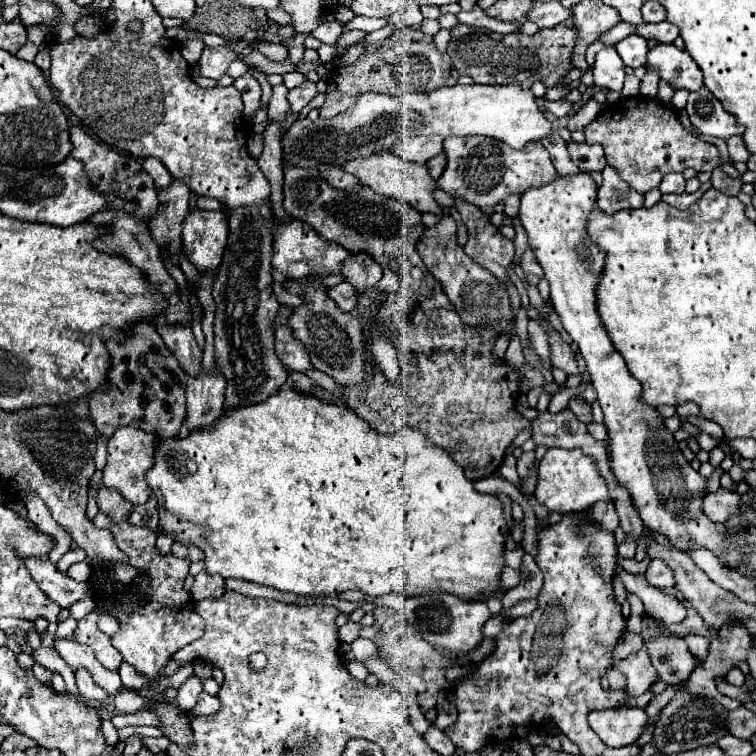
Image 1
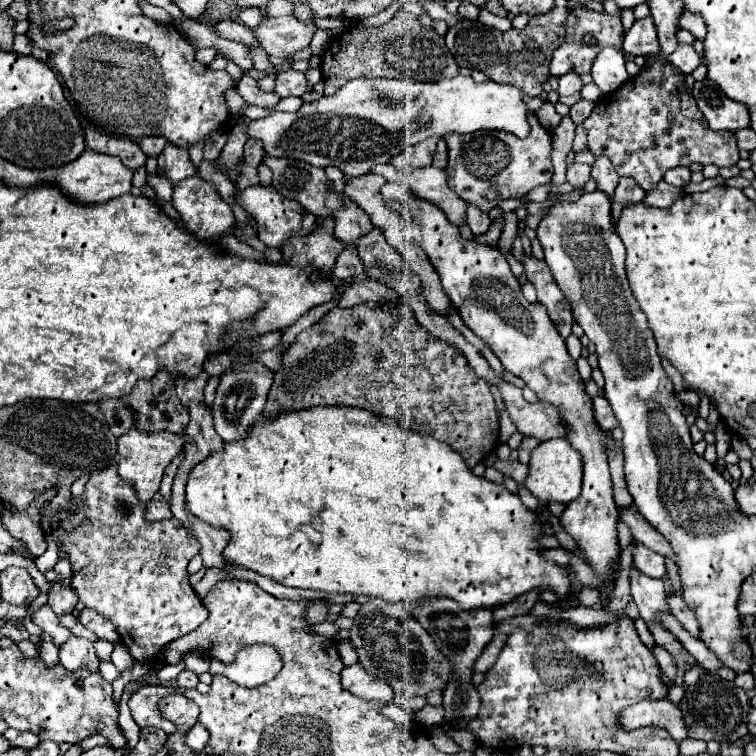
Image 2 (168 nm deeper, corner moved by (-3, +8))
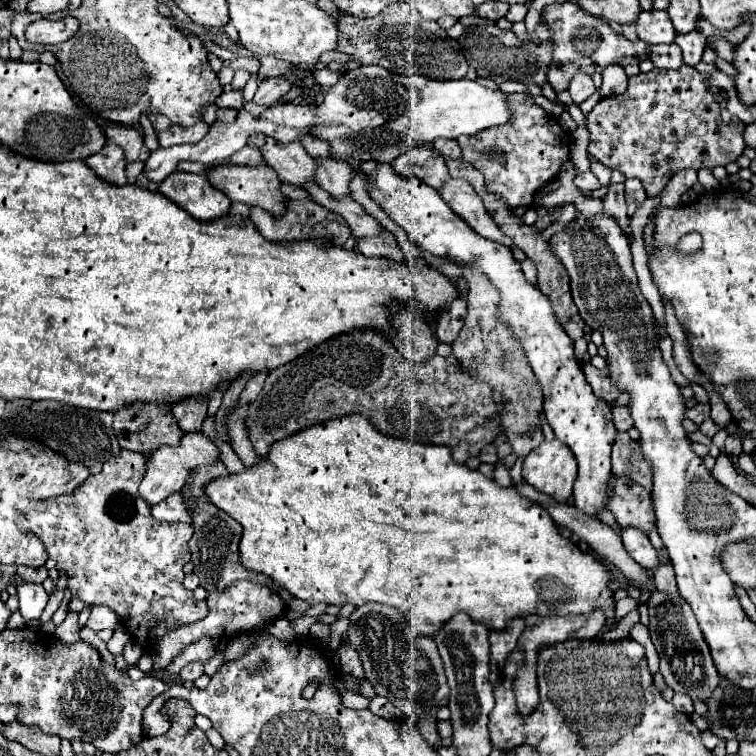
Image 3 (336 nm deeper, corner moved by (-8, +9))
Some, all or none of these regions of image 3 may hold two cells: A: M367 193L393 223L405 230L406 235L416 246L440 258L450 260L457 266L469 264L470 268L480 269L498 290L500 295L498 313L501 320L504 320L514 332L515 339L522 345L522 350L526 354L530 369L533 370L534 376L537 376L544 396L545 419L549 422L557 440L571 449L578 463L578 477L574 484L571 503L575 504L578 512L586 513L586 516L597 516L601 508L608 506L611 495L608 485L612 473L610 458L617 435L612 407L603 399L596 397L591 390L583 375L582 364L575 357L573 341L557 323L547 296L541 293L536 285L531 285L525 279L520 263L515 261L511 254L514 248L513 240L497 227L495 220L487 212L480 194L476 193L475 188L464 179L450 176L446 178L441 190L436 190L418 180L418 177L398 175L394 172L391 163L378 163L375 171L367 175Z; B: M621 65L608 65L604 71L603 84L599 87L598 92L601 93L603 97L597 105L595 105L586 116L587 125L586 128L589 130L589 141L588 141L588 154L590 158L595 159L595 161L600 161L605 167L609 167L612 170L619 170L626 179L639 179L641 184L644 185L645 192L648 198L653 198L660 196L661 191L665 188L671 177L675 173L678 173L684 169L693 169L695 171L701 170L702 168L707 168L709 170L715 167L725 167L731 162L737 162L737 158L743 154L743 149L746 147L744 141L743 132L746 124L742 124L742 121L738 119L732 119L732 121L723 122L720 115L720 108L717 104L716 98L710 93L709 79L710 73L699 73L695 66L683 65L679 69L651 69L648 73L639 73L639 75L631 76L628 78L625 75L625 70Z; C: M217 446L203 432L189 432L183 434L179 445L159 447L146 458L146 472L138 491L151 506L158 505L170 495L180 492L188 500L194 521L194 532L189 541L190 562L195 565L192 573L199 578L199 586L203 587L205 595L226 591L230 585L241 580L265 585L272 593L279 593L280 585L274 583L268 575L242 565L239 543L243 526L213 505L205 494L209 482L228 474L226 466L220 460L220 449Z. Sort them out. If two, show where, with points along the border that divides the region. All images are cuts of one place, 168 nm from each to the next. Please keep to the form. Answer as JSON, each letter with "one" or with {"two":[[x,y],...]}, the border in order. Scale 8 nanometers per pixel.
{"A":{"two":[[438,190],[444,202],[470,228],[484,238],[501,242],[511,249]]},"B":{"two":[[628,78],[627,86],[621,94],[609,95],[603,98]]},"C":{"two":[[220,460],[216,460],[212,464],[202,465],[188,479],[180,491]]}}

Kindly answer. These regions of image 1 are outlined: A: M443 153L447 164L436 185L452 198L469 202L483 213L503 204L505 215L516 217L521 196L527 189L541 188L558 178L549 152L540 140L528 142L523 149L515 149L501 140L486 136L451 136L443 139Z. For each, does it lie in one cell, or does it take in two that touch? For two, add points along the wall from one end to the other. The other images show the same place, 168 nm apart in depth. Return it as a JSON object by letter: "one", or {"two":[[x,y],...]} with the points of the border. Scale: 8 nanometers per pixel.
{"A":"one"}

